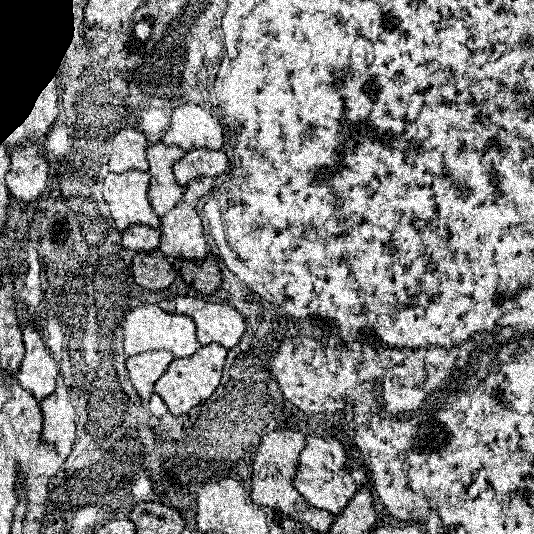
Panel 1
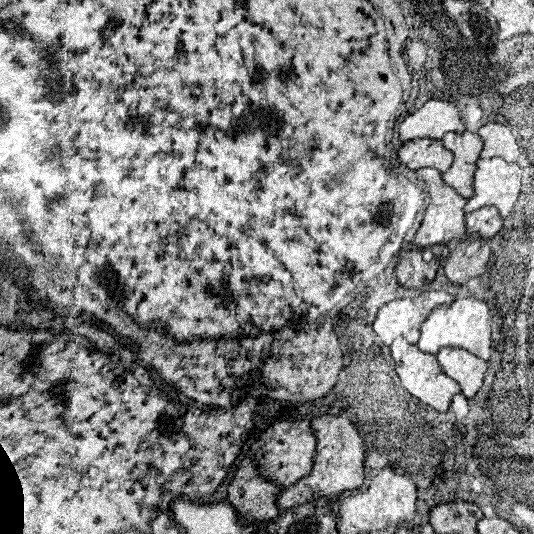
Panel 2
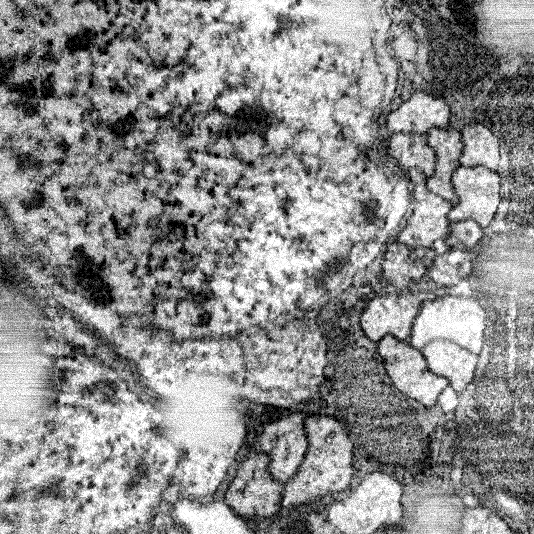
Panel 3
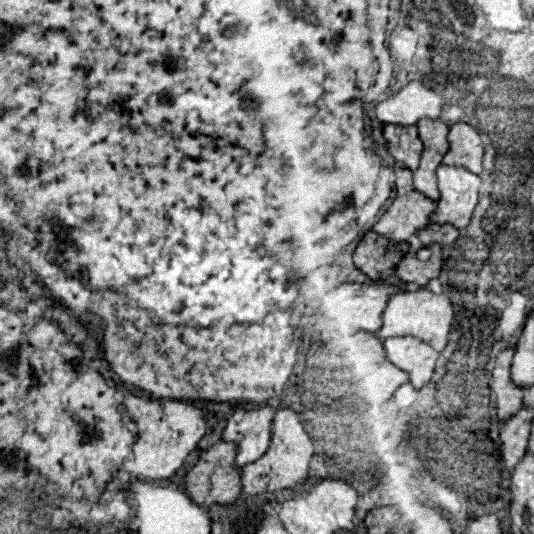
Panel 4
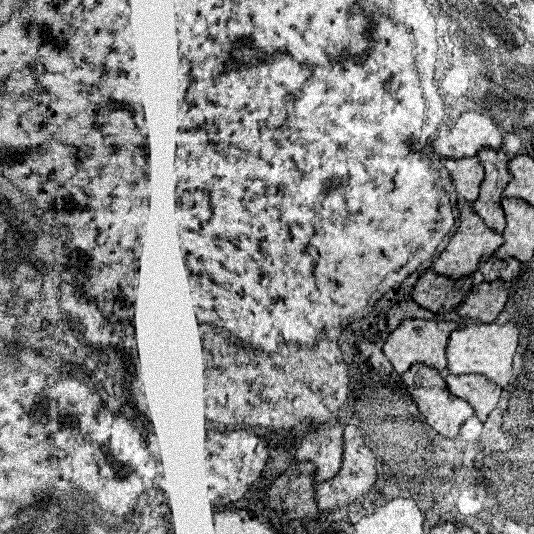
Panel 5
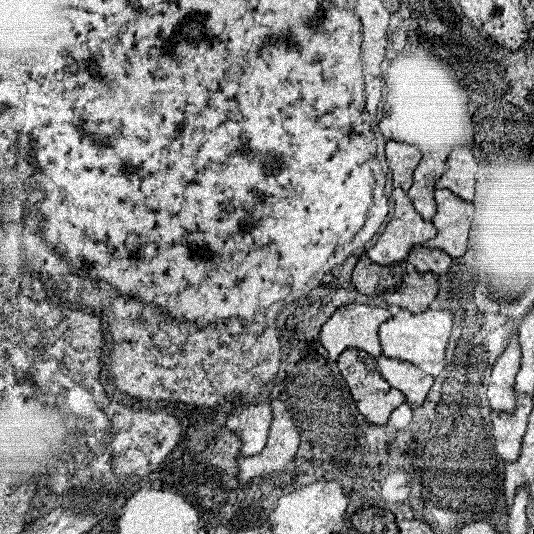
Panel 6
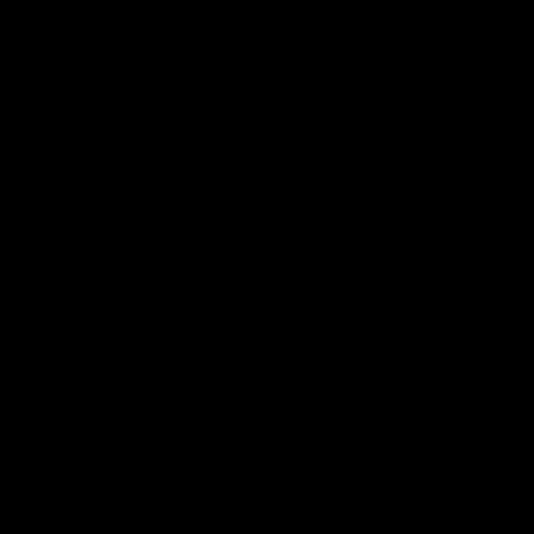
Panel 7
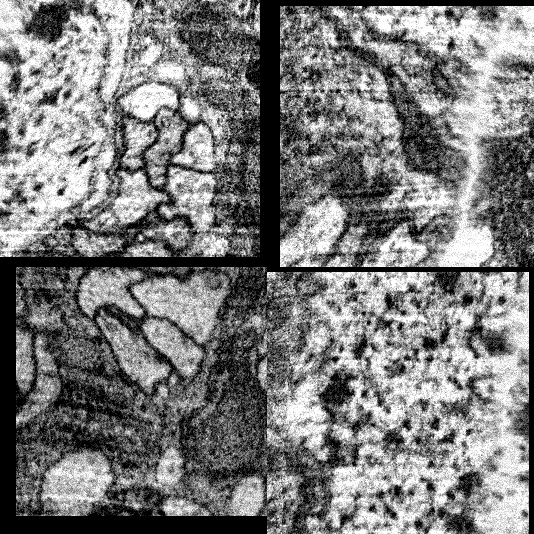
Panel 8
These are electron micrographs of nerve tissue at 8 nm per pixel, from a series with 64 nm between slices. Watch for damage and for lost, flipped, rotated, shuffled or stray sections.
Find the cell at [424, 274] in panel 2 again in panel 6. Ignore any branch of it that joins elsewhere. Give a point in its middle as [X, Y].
[371, 279]

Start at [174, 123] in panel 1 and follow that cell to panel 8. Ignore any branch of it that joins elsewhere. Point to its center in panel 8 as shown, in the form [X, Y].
[144, 101]

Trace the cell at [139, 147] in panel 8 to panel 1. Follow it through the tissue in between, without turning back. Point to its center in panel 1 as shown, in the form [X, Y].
[200, 163]

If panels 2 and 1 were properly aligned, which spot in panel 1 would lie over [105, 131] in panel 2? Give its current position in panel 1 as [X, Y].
[526, 152]

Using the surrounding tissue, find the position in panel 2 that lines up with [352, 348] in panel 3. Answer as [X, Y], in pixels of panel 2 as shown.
[367, 350]

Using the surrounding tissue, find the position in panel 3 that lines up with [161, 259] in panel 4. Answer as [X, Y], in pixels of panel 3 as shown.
[182, 273]

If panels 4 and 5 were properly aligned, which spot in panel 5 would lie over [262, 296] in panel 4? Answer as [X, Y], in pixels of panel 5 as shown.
[312, 321]

